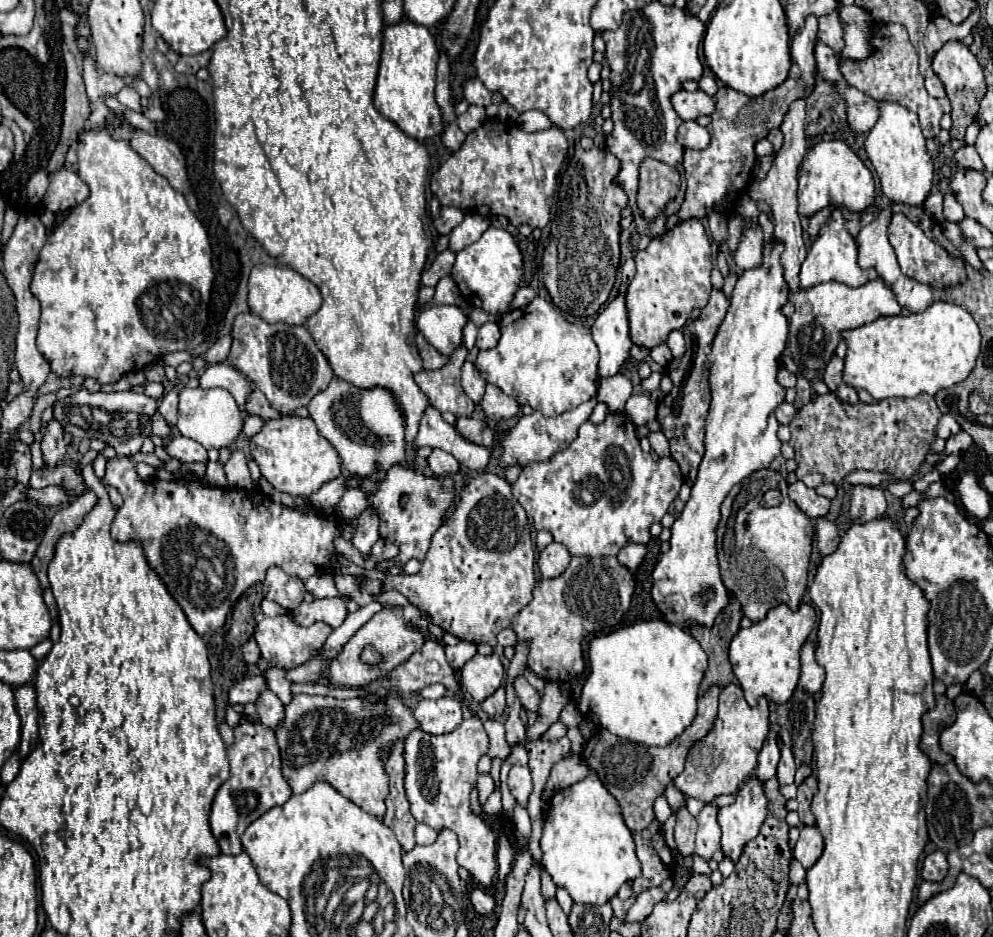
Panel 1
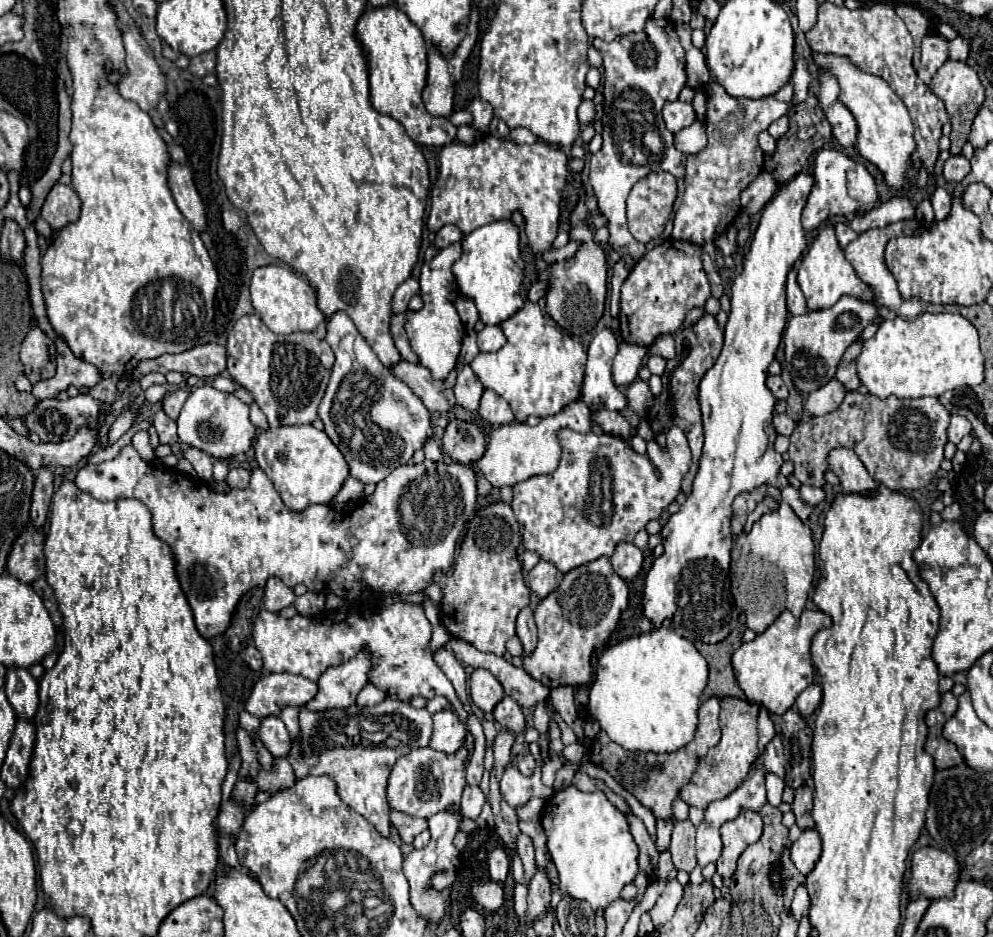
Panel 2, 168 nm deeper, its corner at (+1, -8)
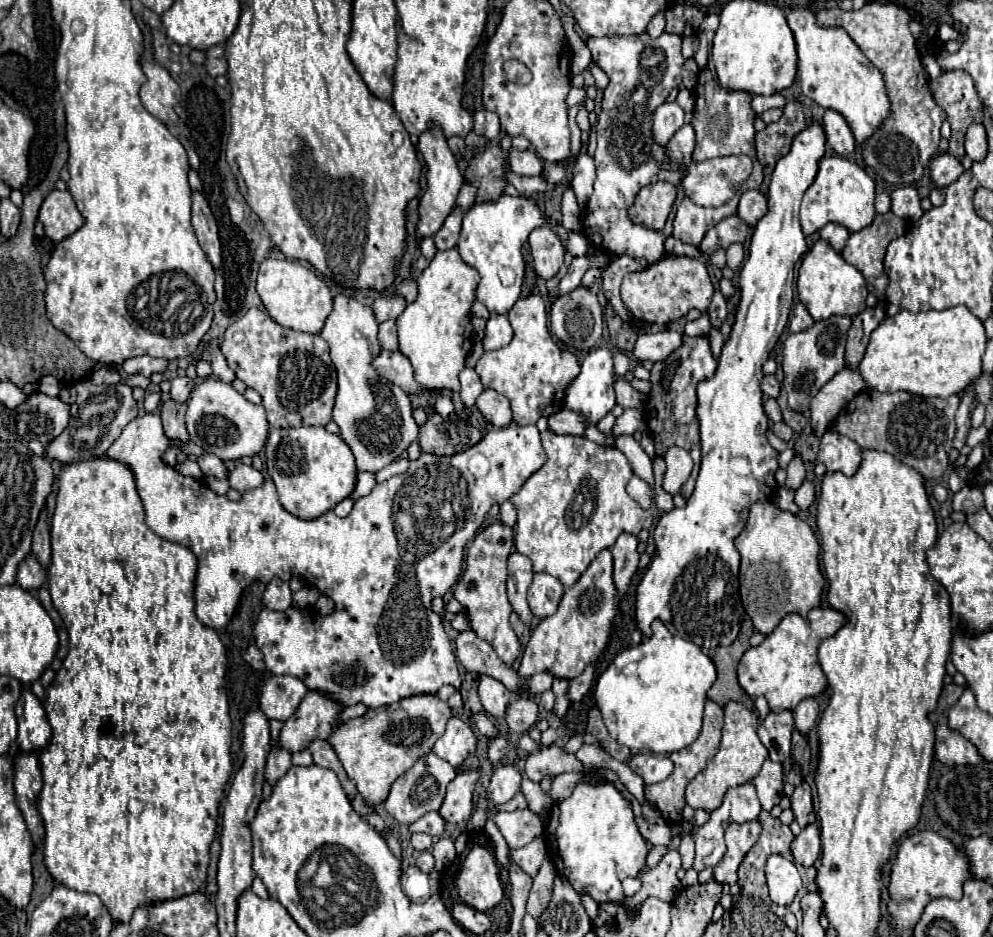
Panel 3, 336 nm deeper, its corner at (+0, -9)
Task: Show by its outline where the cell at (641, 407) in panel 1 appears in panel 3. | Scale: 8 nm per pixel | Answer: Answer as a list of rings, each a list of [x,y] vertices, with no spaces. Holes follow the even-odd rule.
[[[591,348],[589,356],[581,364],[581,372],[565,390],[565,408],[575,410],[587,418],[587,426],[597,426],[597,422],[611,412],[615,406],[615,372],[613,372],[613,354],[607,348]]]

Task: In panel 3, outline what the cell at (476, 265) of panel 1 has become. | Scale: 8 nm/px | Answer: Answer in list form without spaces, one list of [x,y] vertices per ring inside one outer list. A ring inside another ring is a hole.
[[[503,194],[499,200],[473,204],[465,212],[457,250],[469,266],[475,266],[479,270],[481,282],[477,286],[477,300],[487,306],[491,316],[509,314],[509,310],[517,302],[523,284],[523,244],[527,242],[531,230],[539,226],[549,226],[551,230],[555,230],[571,256],[583,256],[589,248],[589,242],[581,230],[567,230],[563,224],[547,216],[533,198],[527,196]]]

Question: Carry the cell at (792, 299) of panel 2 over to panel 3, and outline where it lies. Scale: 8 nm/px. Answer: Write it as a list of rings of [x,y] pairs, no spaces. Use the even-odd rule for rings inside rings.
[[[797,304],[797,306],[793,308],[791,320],[789,320],[789,332],[791,332],[791,334],[793,334],[793,332],[803,332],[803,330],[807,330],[807,328],[813,326],[813,324],[815,324],[815,320],[809,316],[807,308],[805,308],[803,304]]]

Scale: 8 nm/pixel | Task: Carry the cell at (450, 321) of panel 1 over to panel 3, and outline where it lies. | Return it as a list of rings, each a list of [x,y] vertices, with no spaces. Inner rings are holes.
[[[455,248],[437,252],[431,264],[417,276],[419,294],[397,318],[397,332],[399,352],[411,360],[415,380],[423,390],[459,392],[459,372],[465,368],[465,356],[473,346],[471,306],[477,284],[479,272],[467,266]]]

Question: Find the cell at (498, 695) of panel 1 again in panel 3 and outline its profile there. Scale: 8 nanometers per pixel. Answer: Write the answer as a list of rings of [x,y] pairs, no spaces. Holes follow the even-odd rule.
[[[529,696],[515,698],[507,708],[507,726],[511,732],[523,734],[527,732],[539,718],[539,708]]]

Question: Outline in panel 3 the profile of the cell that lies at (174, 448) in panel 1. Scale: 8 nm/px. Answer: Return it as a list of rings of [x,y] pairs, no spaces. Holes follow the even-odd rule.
[[[201,454],[201,456],[197,458],[197,462],[199,462],[199,466],[201,466],[201,470],[203,470],[205,476],[227,478],[227,474],[229,474],[227,468],[225,468],[225,464],[223,464],[223,460],[217,458],[215,454]]]

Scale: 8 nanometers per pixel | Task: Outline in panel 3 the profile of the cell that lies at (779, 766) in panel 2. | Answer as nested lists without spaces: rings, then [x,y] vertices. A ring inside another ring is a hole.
[[[781,710],[781,712],[769,712],[757,728],[757,734],[763,742],[763,746],[769,750],[769,758],[773,762],[783,762],[791,752],[791,732],[795,728],[793,712]]]

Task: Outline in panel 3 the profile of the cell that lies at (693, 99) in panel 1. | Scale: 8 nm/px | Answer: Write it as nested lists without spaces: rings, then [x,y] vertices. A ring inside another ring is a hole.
[[[677,102],[661,104],[655,114],[651,114],[651,136],[657,144],[665,146],[669,138],[683,126],[683,110]]]

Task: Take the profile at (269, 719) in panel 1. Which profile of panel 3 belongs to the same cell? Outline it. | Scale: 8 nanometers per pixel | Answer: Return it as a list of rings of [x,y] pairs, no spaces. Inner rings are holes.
[[[273,746],[269,756],[267,756],[267,768],[265,768],[265,780],[275,786],[279,778],[283,778],[283,774],[291,768],[291,754],[283,748]]]

